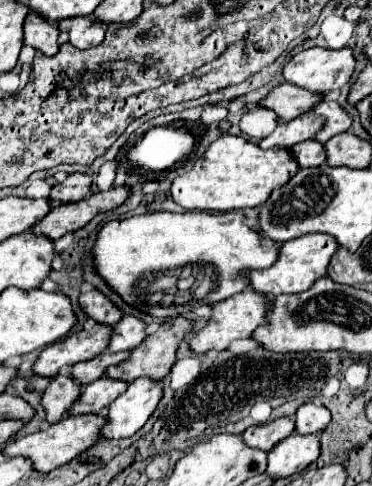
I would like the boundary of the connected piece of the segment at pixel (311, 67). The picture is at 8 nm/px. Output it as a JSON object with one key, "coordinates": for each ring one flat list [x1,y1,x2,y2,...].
{"coordinates":[[310,48,292,56,292,60,282,68,282,76,294,86,326,96,348,84,354,66,356,60,350,48]]}

